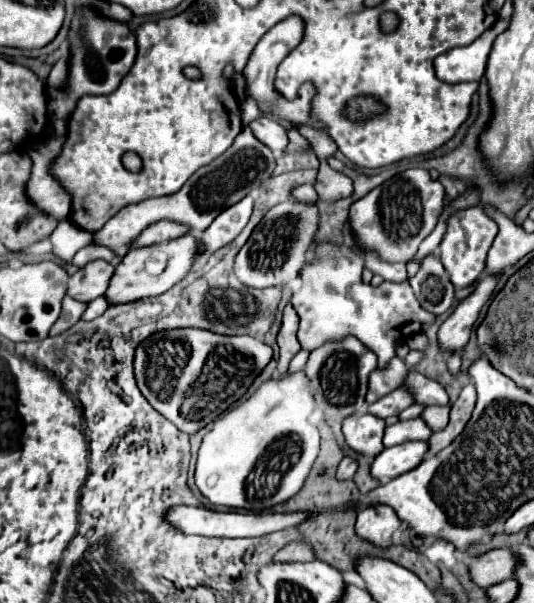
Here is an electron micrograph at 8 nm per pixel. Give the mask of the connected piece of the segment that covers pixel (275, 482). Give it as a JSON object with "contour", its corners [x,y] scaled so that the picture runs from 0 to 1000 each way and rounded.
{"contour":[[[569,617],[498,630],[446,677],[401,700],[367,763],[367,809],[401,839],[487,849],[539,833],[569,806],[596,756],[596,710],[581,700],[592,670]]]}

